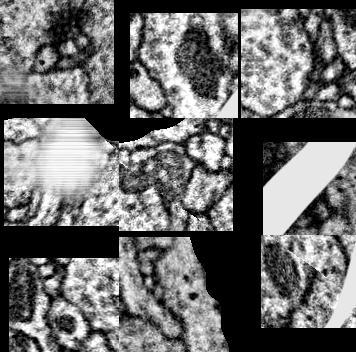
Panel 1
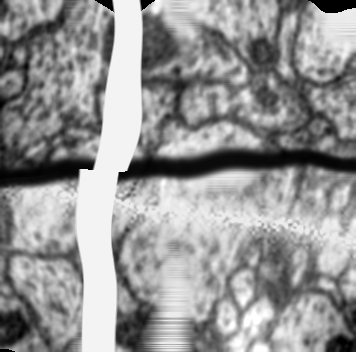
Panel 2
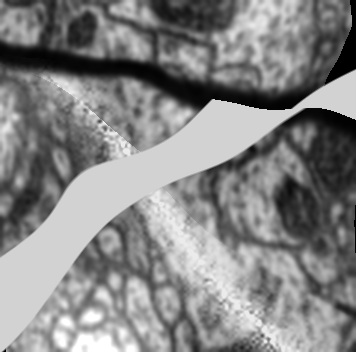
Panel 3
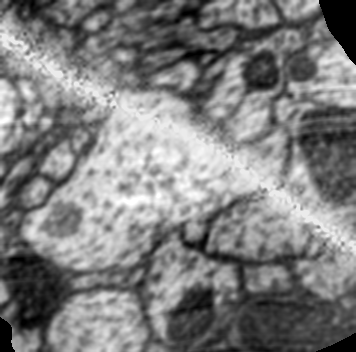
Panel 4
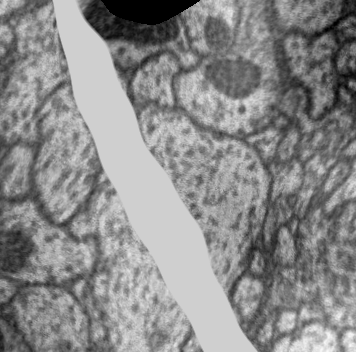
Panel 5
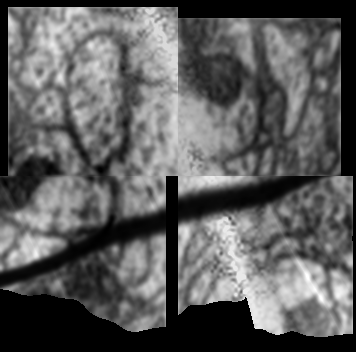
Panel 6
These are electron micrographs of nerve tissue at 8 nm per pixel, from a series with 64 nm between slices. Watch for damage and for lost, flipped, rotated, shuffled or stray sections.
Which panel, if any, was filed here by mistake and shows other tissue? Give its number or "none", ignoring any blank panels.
1

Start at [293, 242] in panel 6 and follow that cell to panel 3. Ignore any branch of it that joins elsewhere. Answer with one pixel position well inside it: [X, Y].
[92, 316]

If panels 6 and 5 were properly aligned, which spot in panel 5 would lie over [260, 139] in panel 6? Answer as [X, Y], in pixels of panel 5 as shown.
[283, 120]

